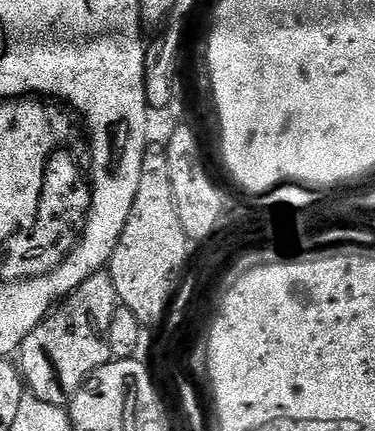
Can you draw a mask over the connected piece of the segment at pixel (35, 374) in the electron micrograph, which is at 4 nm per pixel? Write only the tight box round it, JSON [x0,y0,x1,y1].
[16,271,120,407]

